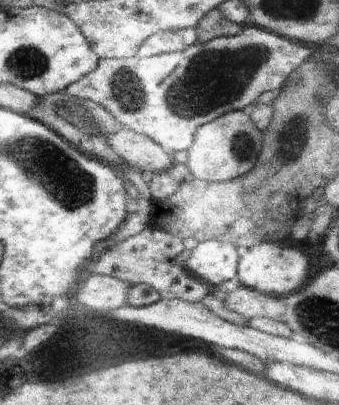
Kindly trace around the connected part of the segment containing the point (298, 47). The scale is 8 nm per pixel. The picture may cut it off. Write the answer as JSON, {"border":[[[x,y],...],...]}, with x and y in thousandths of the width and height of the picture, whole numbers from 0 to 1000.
{"border":[[[729,67],[690,89],[652,89],[614,104],[575,106],[549,123],[416,146],[298,146],[286,170],[204,210],[192,225],[227,244],[268,244],[304,259],[375,319],[442,338],[490,375],[555,368],[569,333],[599,311],[687,272],[717,272],[782,225],[820,225],[864,175],[914,138],[912,116],[767,67]]]}

